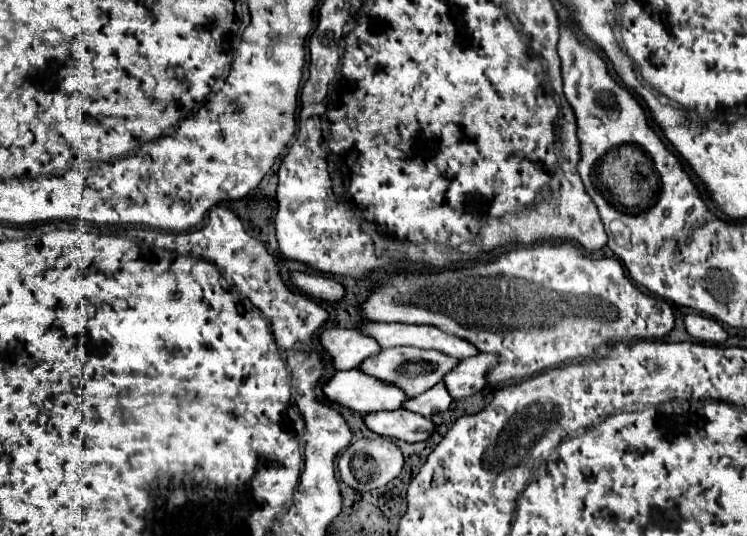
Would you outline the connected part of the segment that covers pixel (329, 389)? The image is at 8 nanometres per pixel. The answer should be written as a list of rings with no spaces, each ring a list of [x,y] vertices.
[[[358,368],[336,372],[324,386],[324,396],[330,402],[350,410],[368,414],[380,410],[398,410],[406,394],[394,384],[384,384]]]

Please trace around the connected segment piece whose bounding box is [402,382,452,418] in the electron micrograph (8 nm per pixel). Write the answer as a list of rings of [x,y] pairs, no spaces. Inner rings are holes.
[[[440,382],[440,384],[432,386],[428,392],[420,394],[416,398],[408,398],[402,408],[408,410],[408,412],[416,412],[420,416],[430,418],[432,414],[438,414],[438,412],[448,410],[450,402],[452,402],[452,398],[450,398],[448,390],[444,388],[444,384]]]

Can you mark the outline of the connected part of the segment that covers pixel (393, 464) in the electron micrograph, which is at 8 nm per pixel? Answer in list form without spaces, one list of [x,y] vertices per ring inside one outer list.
[[[382,436],[356,440],[354,444],[350,444],[344,450],[344,454],[338,460],[338,470],[340,470],[342,482],[346,482],[350,488],[354,488],[358,492],[368,492],[368,490],[386,486],[390,480],[394,480],[400,474],[402,466],[404,466],[402,452],[394,446],[394,442],[390,438],[382,438]]]

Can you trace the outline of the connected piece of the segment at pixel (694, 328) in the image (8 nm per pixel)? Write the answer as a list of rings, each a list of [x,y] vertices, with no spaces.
[[[690,314],[686,316],[684,320],[686,324],[686,330],[690,336],[702,340],[702,342],[710,342],[710,344],[722,344],[728,334],[726,330],[722,328],[720,322],[716,322],[714,318],[708,318],[708,316],[700,316],[700,314]]]

